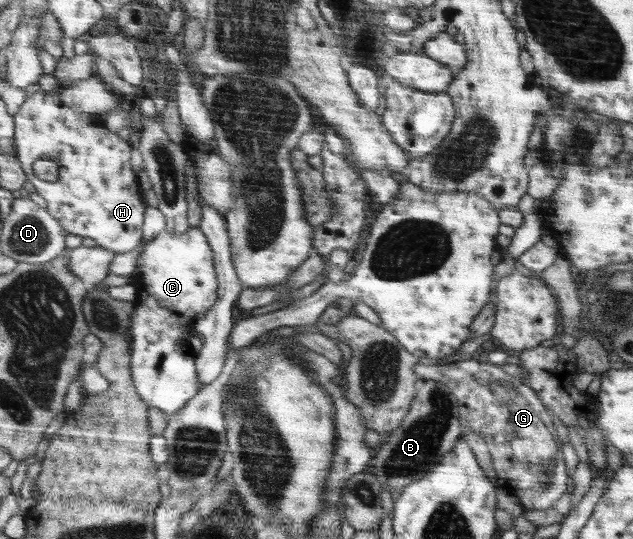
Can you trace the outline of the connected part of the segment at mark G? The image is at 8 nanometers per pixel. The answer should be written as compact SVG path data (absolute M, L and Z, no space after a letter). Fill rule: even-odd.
M482 355L447 365L420 365L413 368L420 382L433 379L451 389L458 399L459 421L464 430L481 436L493 459L497 485L508 491L524 510L543 510L553 507L567 490L565 464L557 461L561 450L549 430L552 417L537 399L535 391L525 385L524 379L503 373L498 365L486 361Z

